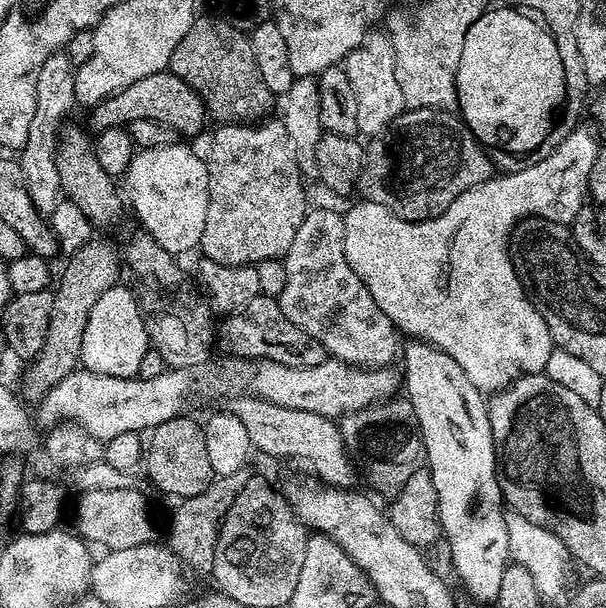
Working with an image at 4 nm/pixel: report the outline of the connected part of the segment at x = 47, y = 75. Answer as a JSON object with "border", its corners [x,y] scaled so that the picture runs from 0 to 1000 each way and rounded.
{"border":[[[104,84],[81,90],[81,97],[68,104],[68,117],[61,117],[61,173],[54,183],[54,202],[48,202],[48,225],[28,252],[48,327],[71,354],[83,354],[92,334],[101,329],[91,240],[97,235],[97,215],[107,199],[104,191],[127,173],[124,117],[125,109],[117,105]]]}

